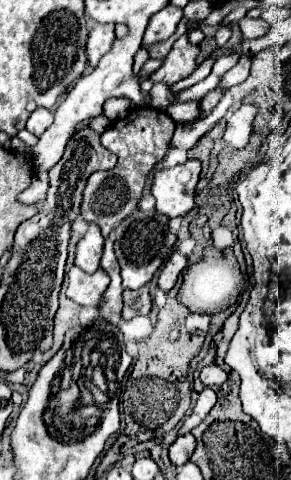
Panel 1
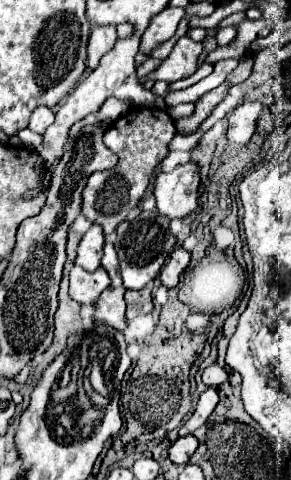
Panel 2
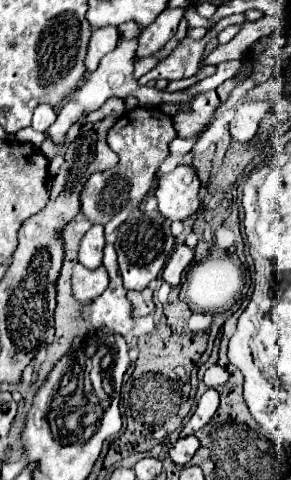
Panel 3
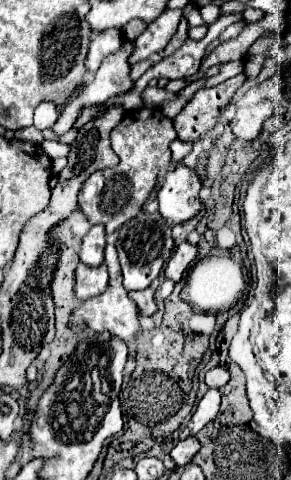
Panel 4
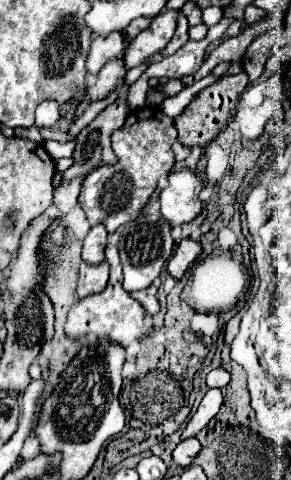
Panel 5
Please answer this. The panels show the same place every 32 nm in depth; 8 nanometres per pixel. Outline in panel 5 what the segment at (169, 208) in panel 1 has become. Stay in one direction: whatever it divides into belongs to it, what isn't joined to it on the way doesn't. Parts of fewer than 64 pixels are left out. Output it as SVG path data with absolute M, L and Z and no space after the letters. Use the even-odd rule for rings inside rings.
M188 168L168 174L168 184L160 192L160 214L170 226L182 226L192 222L202 212L202 202L198 198L202 182Z

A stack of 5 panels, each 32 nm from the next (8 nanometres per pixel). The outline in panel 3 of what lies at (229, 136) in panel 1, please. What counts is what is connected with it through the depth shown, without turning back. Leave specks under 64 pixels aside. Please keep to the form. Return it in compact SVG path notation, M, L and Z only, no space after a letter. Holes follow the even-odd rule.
M266 100L238 106L236 116L230 122L232 140L238 140L238 142L252 140L260 128L260 122L264 120L266 114L270 114L270 110L272 110L272 102L266 102Z

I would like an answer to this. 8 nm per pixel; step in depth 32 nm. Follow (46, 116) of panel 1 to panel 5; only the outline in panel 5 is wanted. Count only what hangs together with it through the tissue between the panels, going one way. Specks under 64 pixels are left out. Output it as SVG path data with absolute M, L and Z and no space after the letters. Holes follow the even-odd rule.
M52 100L42 102L36 108L36 126L40 126L40 128L52 128L58 124L60 118L62 118L62 106Z

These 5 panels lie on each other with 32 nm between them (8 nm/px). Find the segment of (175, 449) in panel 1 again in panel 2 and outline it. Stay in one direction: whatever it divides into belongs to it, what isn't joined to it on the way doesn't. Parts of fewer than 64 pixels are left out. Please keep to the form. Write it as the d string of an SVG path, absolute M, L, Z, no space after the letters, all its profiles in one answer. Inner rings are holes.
M190 434L190 436L184 436L184 438L178 438L172 448L170 448L170 460L174 464L186 464L190 460L190 456L196 452L198 448L198 440Z

